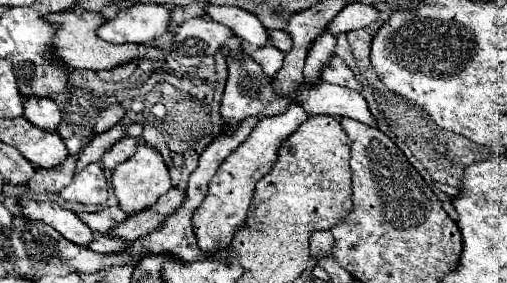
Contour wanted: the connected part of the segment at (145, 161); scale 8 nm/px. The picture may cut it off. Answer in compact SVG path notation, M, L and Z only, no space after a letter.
M139 143L137 153L133 155L133 159L129 159L127 163L121 163L115 171L113 171L113 193L119 201L119 207L127 213L127 215L135 215L141 211L147 211L149 207L153 207L157 203L157 199L161 195L165 195L173 185L169 179L169 169L163 161L163 157L153 151L151 147L147 147L145 143Z

